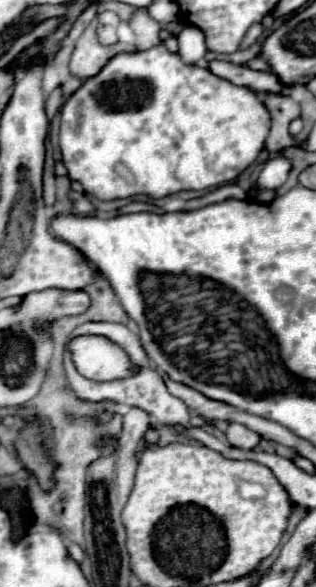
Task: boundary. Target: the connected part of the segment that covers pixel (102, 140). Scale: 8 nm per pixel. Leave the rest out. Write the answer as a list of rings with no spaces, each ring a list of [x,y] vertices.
[[[158,44],[144,52],[122,52],[114,56],[100,74],[88,78],[64,104],[62,108],[62,122],[60,122],[60,150],[62,150],[62,162],[68,168],[70,180],[76,180],[84,186],[86,194],[98,198],[98,200],[118,200],[118,198],[130,198],[134,194],[148,194],[152,198],[164,198],[170,194],[176,194],[180,190],[204,190],[212,186],[222,186],[232,182],[240,172],[244,172],[260,154],[264,148],[264,140],[270,132],[270,114],[266,106],[256,98],[256,92],[244,86],[230,84],[228,80],[222,80],[214,76],[210,70],[200,66],[184,64],[178,54],[172,54],[166,50],[164,44]]]

